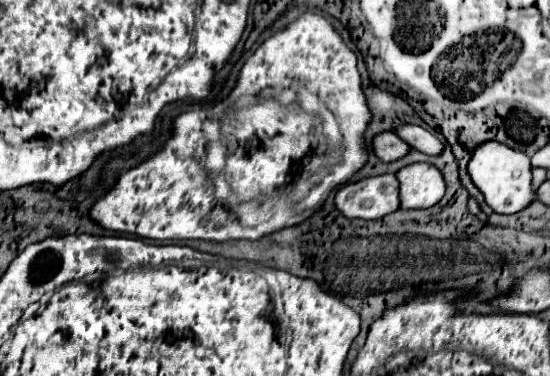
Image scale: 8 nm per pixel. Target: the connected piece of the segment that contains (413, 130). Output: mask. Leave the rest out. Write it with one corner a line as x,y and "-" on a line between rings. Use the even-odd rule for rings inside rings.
400,124
392,130
394,134
400,134
400,138
404,138
404,142
408,142
412,148
426,152
426,154
440,154
442,152
442,142
432,136
428,130
424,130
422,126
416,124

